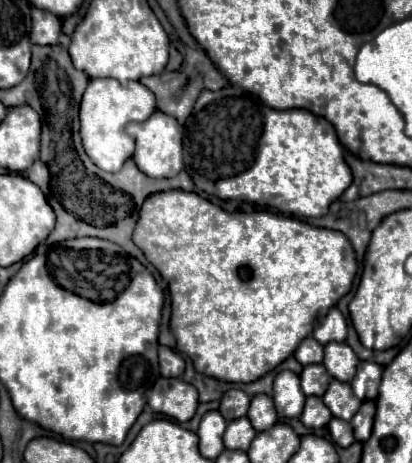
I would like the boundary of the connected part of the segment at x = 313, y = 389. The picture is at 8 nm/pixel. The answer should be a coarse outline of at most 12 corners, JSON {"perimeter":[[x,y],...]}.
{"perimeter":[[307,365],[301,371],[305,395],[323,395],[331,383],[327,369]]}

